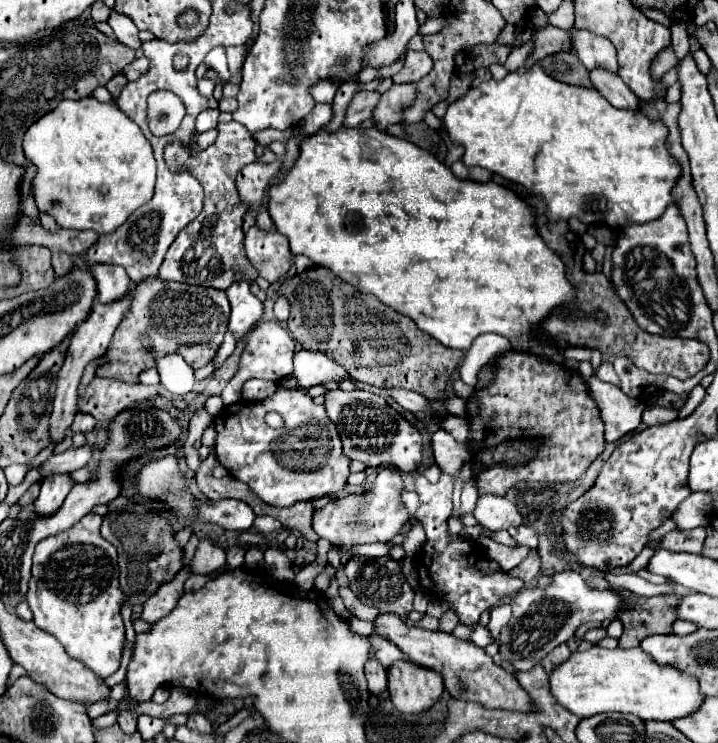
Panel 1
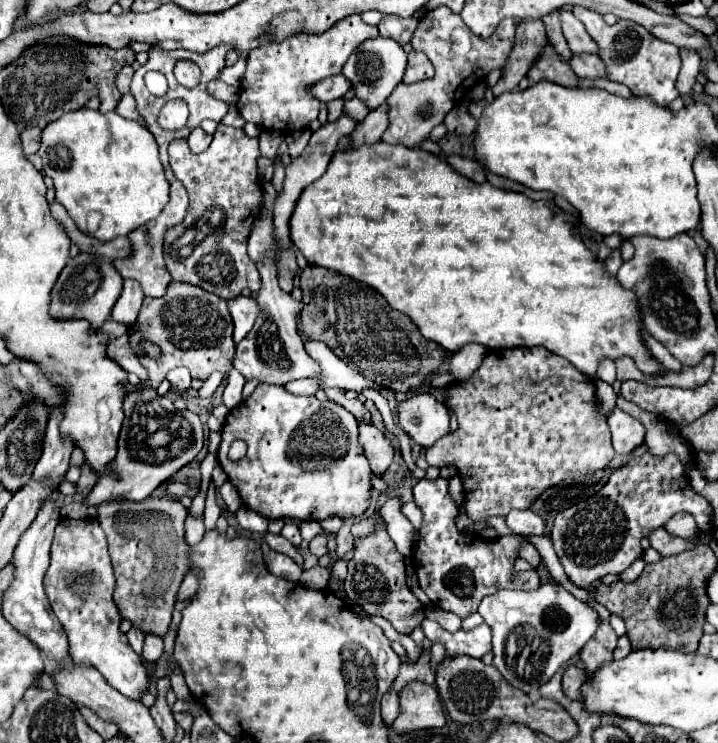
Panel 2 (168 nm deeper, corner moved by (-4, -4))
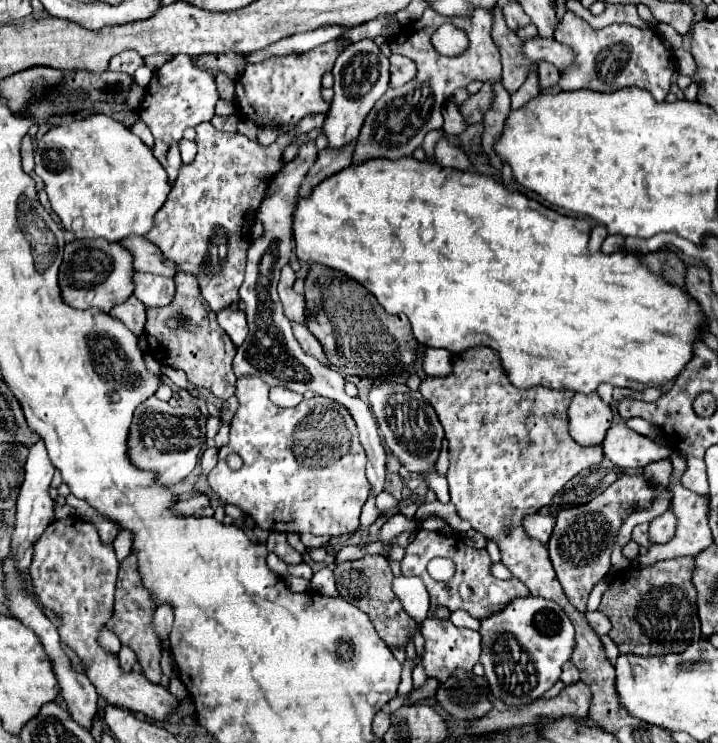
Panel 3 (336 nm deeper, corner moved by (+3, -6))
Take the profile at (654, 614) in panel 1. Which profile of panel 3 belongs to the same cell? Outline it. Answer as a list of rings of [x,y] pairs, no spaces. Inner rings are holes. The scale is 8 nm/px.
[[[695,558],[659,560],[651,566],[631,566],[613,576],[607,592],[601,598],[599,610],[609,616],[613,628],[609,636],[619,646],[621,654],[661,656],[683,652],[701,640],[697,616],[697,590],[693,586]]]

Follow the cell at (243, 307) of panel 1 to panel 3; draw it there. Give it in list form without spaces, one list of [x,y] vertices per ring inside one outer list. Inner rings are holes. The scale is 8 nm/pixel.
[[[225,308],[217,314],[217,320],[219,320],[219,326],[229,334],[229,338],[233,340],[235,346],[239,346],[245,340],[247,322],[245,322],[245,312],[243,310]]]

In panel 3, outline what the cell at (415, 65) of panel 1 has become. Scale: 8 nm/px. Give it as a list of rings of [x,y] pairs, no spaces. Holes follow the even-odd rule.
[[[391,56],[391,86],[397,88],[397,86],[403,86],[407,82],[411,82],[417,74],[415,70],[415,62],[409,60],[407,56]]]

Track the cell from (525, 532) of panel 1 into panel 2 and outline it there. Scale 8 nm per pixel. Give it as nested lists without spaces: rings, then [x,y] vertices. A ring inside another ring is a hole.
[[[420,480],[414,486],[414,502],[424,512],[424,522],[418,530],[418,546],[414,552],[414,568],[420,588],[432,600],[434,606],[450,610],[460,618],[476,612],[480,600],[488,594],[496,594],[502,588],[534,590],[540,586],[538,572],[514,572],[518,548],[526,544],[522,536],[504,536],[494,540],[470,538],[468,532],[458,532],[452,512],[458,512],[448,494],[448,480]]]

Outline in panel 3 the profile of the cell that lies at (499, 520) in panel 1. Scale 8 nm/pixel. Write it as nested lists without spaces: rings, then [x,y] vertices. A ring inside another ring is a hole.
[[[529,514],[523,518],[523,530],[527,532],[529,538],[535,538],[543,544],[547,544],[549,534],[553,530],[553,516],[549,514]]]

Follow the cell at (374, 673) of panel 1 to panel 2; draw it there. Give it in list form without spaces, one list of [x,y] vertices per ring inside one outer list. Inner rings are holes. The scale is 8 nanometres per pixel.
[[[392,688],[384,698],[382,698],[382,720],[386,726],[390,726],[398,716],[398,692]]]

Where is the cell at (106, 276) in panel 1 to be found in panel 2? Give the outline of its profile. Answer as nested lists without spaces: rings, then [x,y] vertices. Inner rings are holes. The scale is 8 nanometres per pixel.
[[[124,280],[124,290],[112,308],[112,320],[124,326],[132,326],[142,308],[142,300],[144,300],[144,292],[140,284],[136,284],[136,280]]]

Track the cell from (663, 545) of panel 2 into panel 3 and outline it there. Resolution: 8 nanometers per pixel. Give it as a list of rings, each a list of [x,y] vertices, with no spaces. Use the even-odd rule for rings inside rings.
[[[639,524],[639,526],[635,526],[635,528],[633,528],[633,536],[631,536],[637,544],[641,544],[641,546],[645,546],[645,548],[653,546],[653,542],[649,540],[647,530],[649,530],[649,524]]]

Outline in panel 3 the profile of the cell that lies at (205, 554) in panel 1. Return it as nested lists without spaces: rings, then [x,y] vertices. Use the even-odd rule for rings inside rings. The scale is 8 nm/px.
[[[167,602],[161,604],[161,606],[157,606],[153,624],[155,624],[155,630],[157,630],[159,638],[165,640],[169,636],[169,632],[171,632],[171,626],[173,626],[173,608]]]

